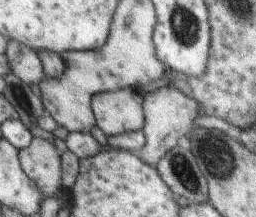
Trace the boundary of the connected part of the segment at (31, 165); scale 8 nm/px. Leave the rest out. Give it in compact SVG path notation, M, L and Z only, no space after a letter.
M33 137L29 147L19 150L21 169L36 181L44 198L55 195L60 189L60 155L46 139Z

